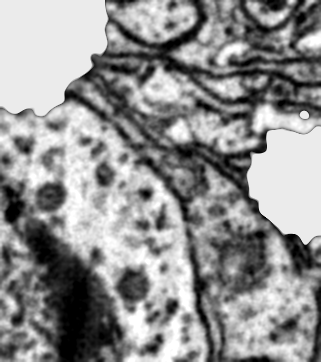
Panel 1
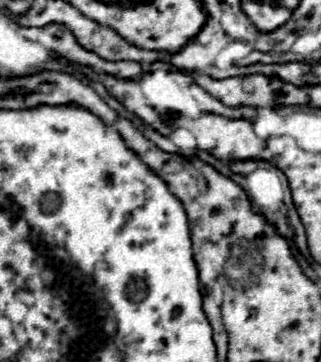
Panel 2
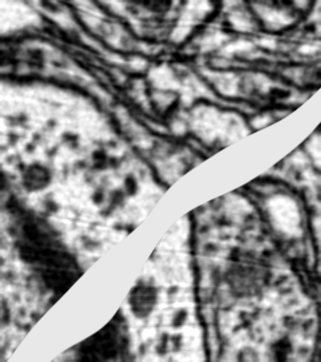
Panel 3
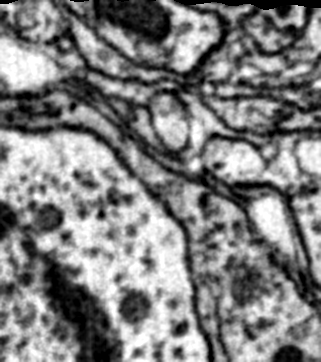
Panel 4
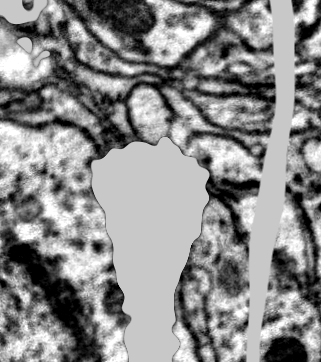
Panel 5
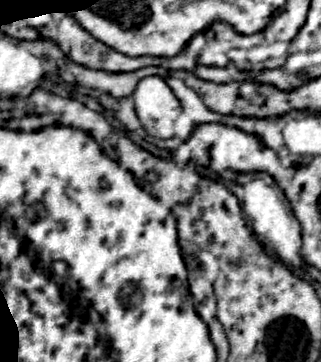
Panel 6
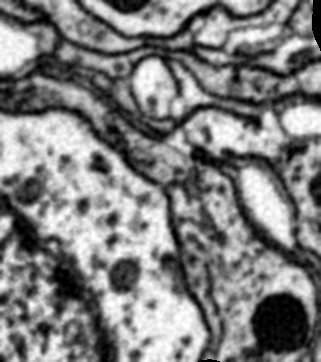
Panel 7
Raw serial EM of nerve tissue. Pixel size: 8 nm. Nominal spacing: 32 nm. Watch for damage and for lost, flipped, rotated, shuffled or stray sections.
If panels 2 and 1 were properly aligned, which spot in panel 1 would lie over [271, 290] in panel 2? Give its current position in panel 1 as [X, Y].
[267, 289]

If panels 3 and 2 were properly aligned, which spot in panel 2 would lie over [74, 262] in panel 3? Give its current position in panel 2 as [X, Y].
[96, 287]

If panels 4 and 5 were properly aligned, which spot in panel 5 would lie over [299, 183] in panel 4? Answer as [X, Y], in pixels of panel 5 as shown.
[308, 180]

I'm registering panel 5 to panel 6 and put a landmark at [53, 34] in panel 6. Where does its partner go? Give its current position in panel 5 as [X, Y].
[65, 34]

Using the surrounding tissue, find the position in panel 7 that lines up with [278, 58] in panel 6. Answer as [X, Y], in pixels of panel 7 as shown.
[275, 40]

